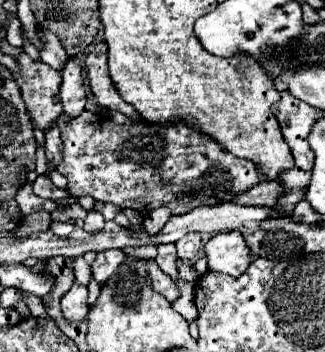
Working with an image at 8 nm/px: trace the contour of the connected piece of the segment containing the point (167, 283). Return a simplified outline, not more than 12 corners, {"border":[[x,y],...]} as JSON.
{"border":[[143,260],[155,292],[175,302],[179,290],[173,280],[157,266]]}

